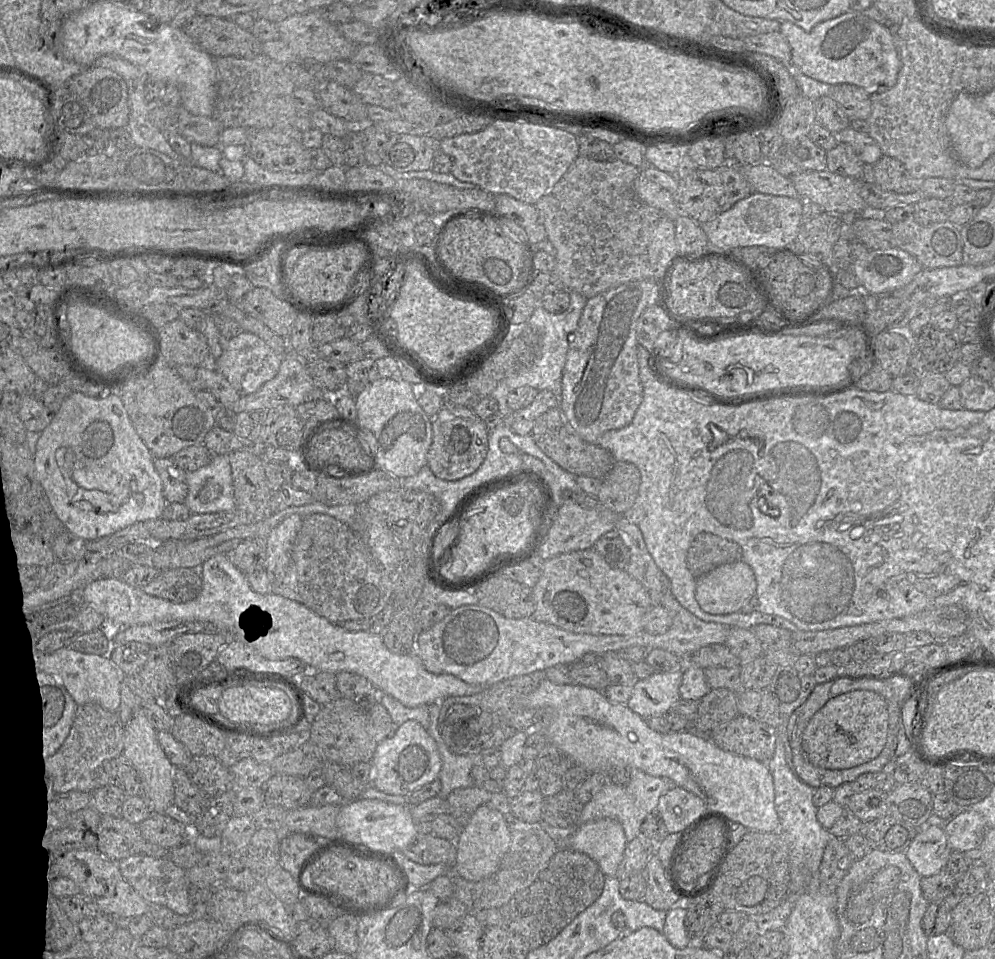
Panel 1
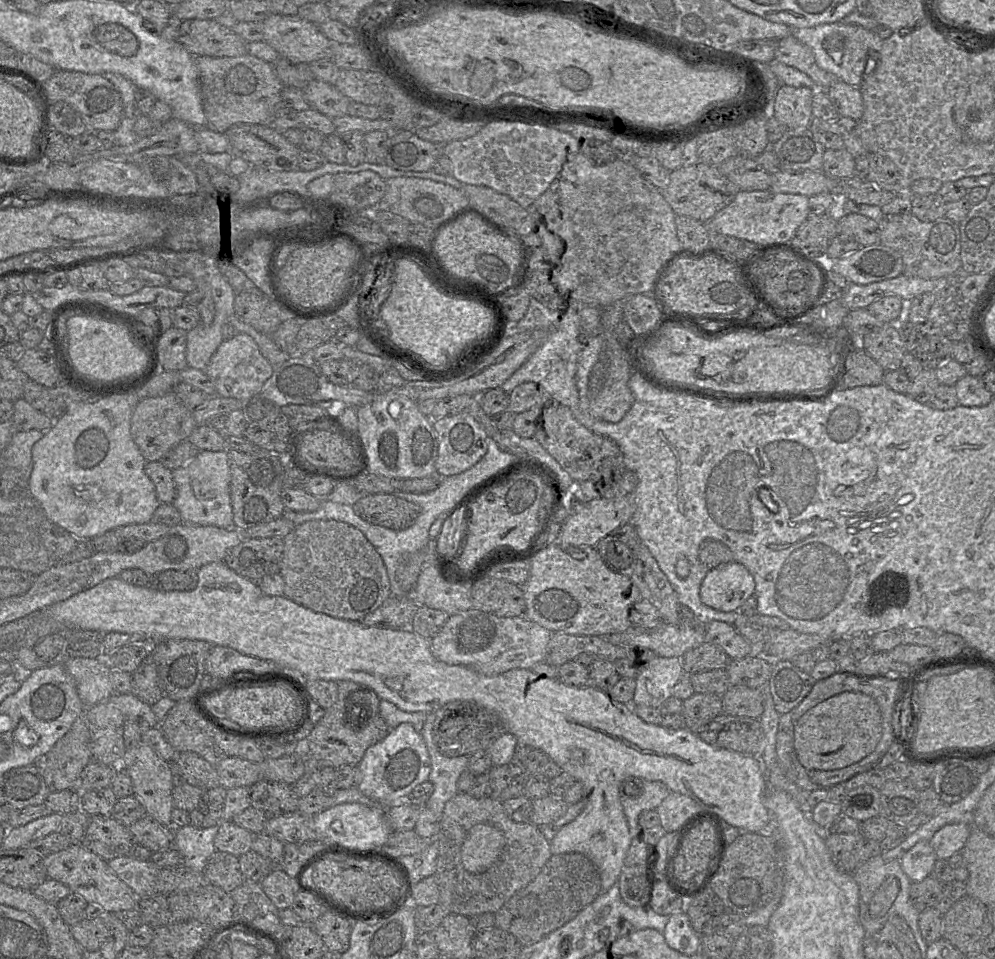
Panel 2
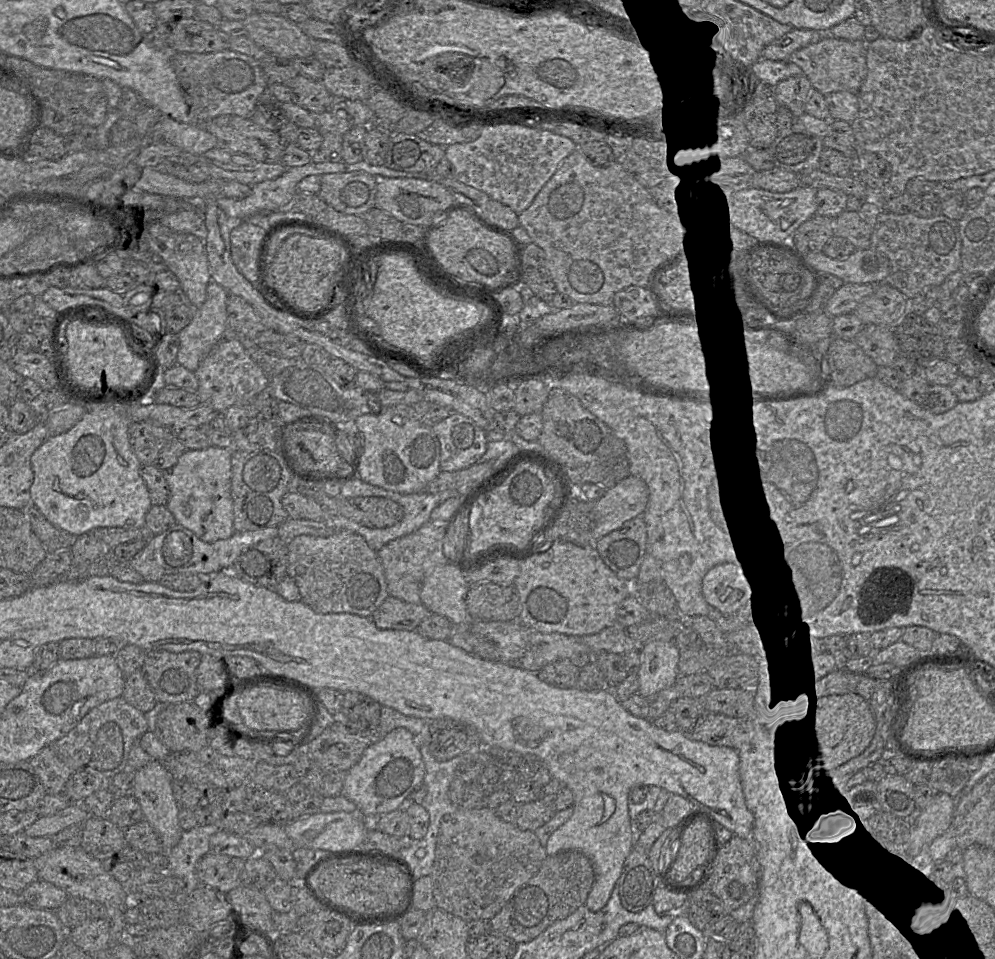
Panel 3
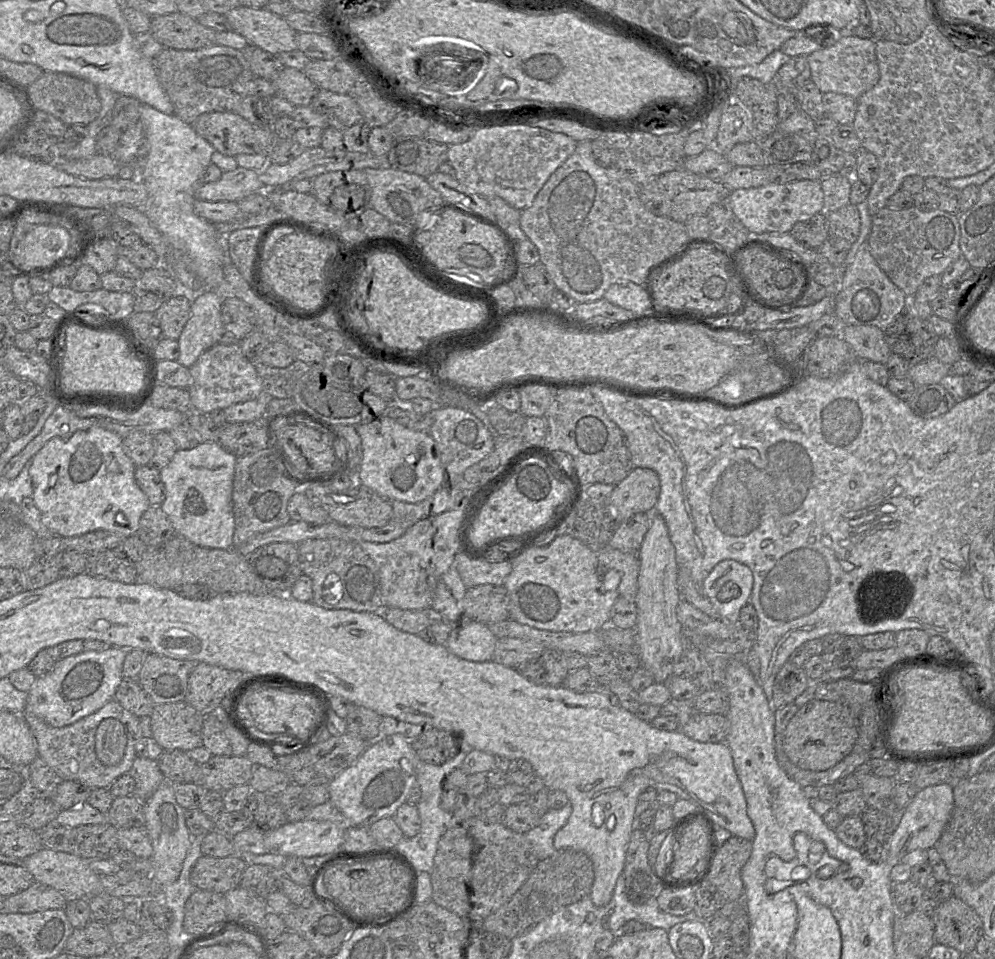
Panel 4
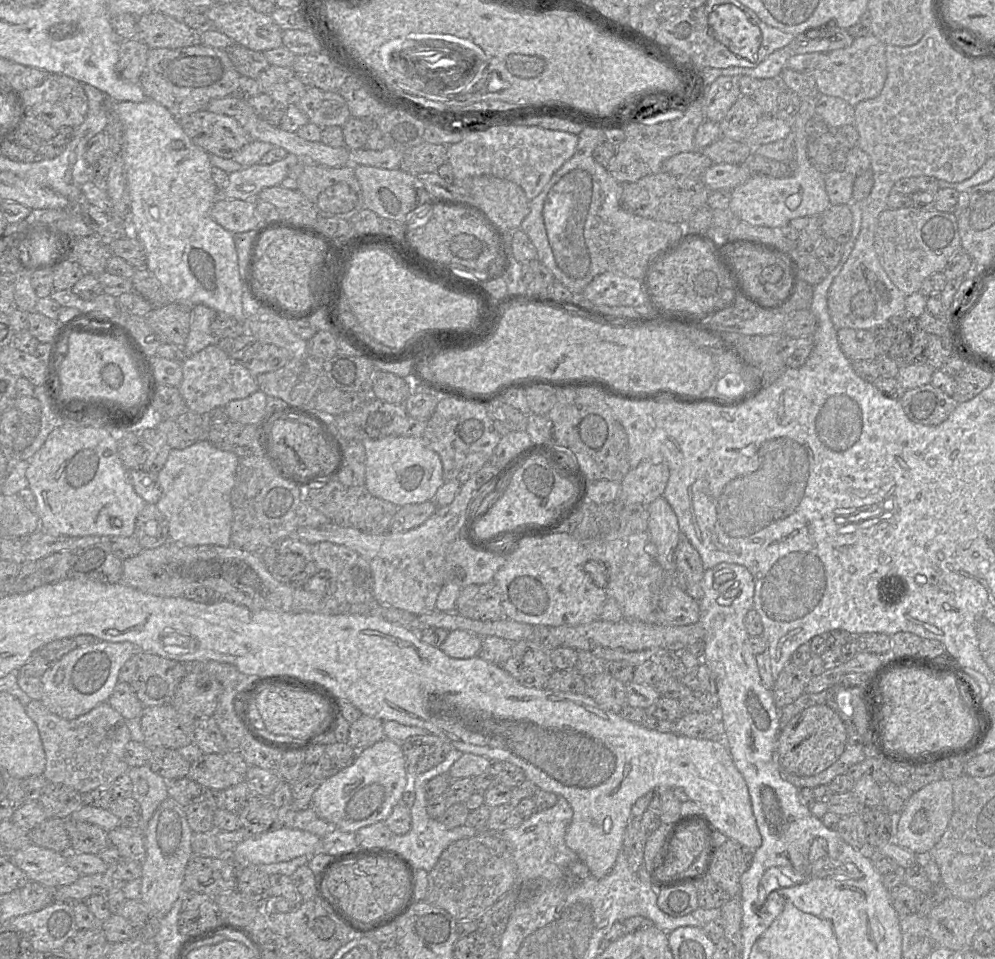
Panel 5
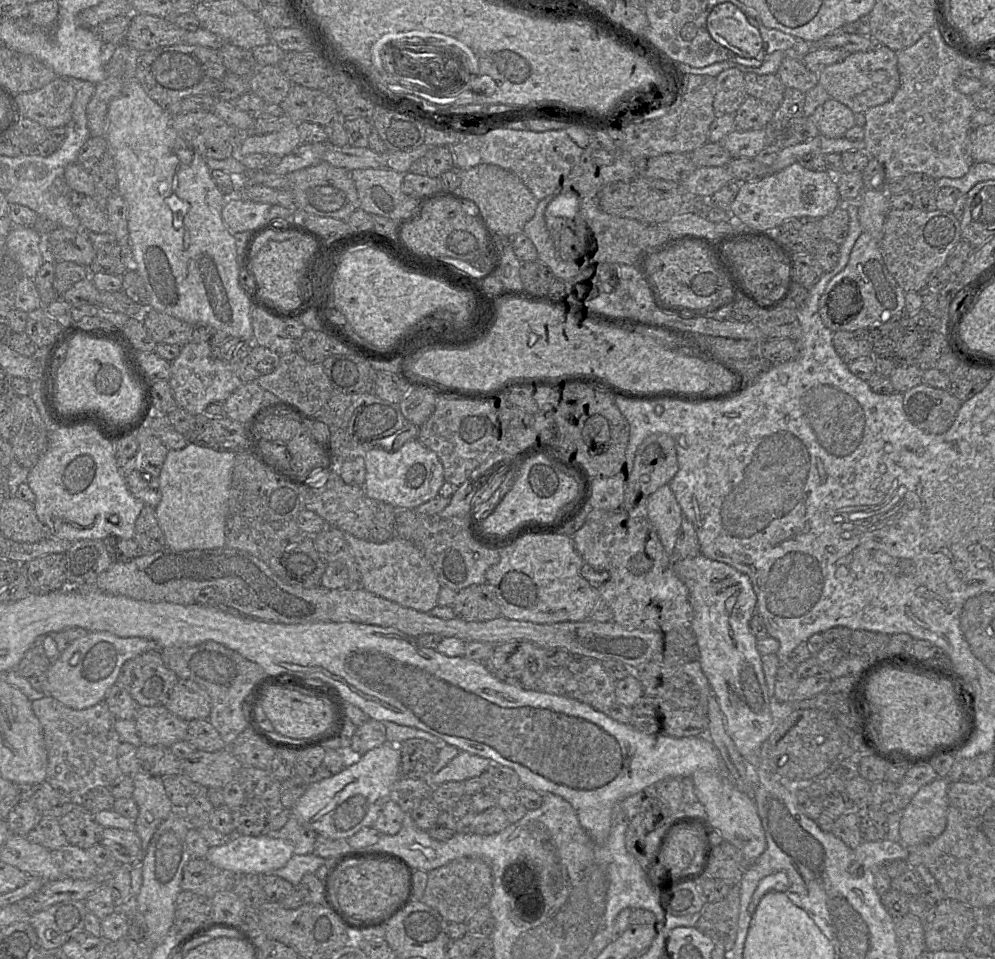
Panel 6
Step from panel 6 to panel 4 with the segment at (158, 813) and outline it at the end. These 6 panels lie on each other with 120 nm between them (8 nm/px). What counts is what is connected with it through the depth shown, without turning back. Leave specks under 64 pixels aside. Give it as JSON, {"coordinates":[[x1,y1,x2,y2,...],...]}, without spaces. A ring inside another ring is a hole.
{"coordinates":[[136,757,130,774,135,780,134,795,142,802,146,801,164,782,157,760]]}

